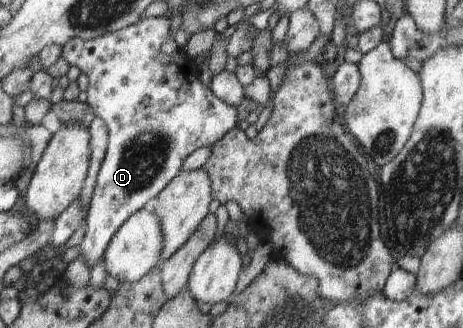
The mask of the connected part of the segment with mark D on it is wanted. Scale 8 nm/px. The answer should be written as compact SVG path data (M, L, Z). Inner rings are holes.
M153 17L142 18L140 23L136 25L130 25L118 33L106 33L106 35L101 35L100 37L86 40L80 38L70 39L62 46L62 56L71 65L76 65L80 69L81 73L84 73L89 79L89 85L87 88L87 104L94 111L94 117L102 119L106 123L108 128L108 143L107 150L102 160L101 167L97 175L97 183L92 195L92 201L88 210L88 215L86 215L86 234L82 239L80 244L82 259L84 263L92 269L100 257L105 254L106 248L110 243L112 237L121 225L136 211L145 207L148 202L153 202L154 198L170 183L170 180L174 179L176 175L181 171L182 164L186 161L187 157L190 157L194 151L200 147L211 147L219 139L222 139L232 128L236 128L237 121L237 110L228 105L226 101L220 101L218 97L212 93L209 87L206 87L199 79L199 66L195 63L195 60L191 57L187 57L185 49L183 47L178 47L178 56L175 59L170 60L162 54L162 45L170 39L170 21L166 17Z

